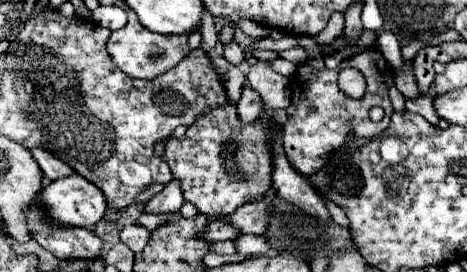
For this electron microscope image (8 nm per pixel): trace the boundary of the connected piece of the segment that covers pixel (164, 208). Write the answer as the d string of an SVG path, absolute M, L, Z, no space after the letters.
M173 179L169 181L163 191L159 191L153 199L147 201L145 211L151 213L171 213L171 211L179 211L183 205L183 189L179 187L179 181Z

